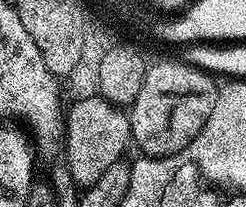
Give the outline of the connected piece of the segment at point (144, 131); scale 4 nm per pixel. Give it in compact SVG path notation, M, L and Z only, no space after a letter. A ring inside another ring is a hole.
M183 60L160 62L157 66L149 65L144 71L142 88L130 107L132 142L140 149L139 153L146 158L173 158L176 154L181 154L198 136L198 132L202 132L210 116L210 108L214 108L218 89L218 82L215 81L217 79L211 73L190 66Z

